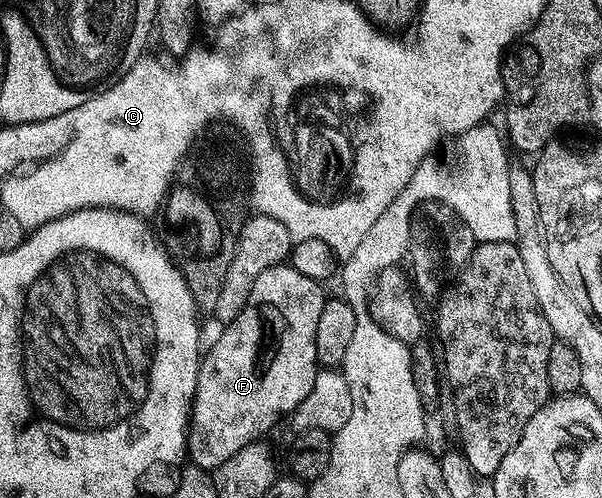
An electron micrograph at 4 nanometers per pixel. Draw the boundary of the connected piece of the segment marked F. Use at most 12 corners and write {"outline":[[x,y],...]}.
{"outline":[[289,262],[201,358],[187,456],[227,462],[307,398],[327,299]]}

